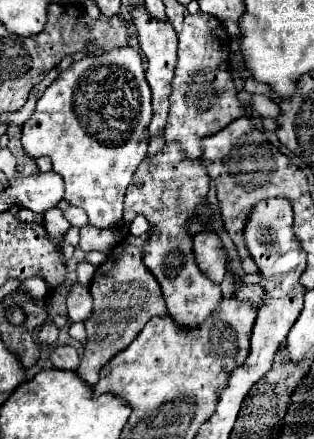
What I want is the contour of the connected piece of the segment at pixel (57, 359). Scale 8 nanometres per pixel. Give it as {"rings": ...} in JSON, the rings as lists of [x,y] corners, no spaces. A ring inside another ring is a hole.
{"rings":[[[60,346],[50,354],[50,360],[54,364],[54,368],[62,368],[62,370],[76,370],[80,360],[78,360],[78,352],[74,346]]]}

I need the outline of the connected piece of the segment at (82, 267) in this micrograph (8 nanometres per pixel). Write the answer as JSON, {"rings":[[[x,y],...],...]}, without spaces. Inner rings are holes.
{"rings":[[[82,260],[80,264],[78,264],[78,268],[76,268],[76,274],[78,274],[78,282],[82,284],[82,286],[90,286],[90,282],[92,282],[92,278],[94,278],[94,266],[92,264],[88,264],[86,260]]]}

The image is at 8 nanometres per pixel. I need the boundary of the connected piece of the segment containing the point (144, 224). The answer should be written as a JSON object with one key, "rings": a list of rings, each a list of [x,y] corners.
{"rings":[[[136,216],[136,218],[132,220],[132,224],[130,224],[130,234],[132,234],[132,236],[142,236],[148,228],[150,228],[148,220],[146,220],[144,216]]]}

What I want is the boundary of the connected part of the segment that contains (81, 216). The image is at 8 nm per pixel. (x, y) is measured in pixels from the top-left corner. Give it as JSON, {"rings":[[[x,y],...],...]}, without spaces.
{"rings":[[[68,208],[68,210],[64,210],[64,216],[68,218],[68,222],[72,224],[72,226],[76,226],[76,228],[80,228],[80,226],[86,226],[88,224],[88,216],[86,216],[86,212],[84,210],[80,210],[80,208]]]}

